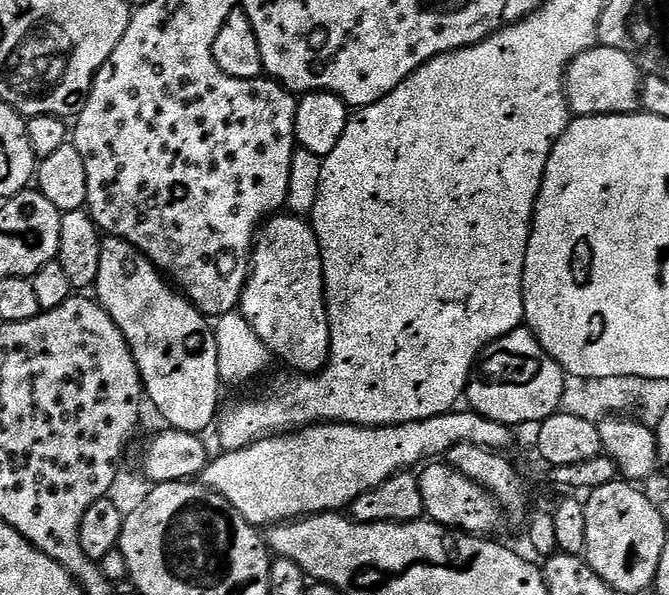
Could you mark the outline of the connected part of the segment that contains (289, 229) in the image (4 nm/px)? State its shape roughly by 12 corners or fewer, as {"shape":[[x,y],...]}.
{"shape":[[311,223],[256,233],[241,316],[300,374],[328,364],[324,271]]}

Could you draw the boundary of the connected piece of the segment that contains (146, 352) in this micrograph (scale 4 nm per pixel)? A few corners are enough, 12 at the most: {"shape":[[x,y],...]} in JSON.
{"shape":[[101,239],[95,299],[147,403],[204,434],[221,411],[218,342],[130,242]]}

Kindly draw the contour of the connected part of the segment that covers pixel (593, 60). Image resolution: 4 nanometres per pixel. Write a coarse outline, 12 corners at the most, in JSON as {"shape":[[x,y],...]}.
{"shape":[[597,46],[564,78],[573,117],[640,108],[630,54]]}

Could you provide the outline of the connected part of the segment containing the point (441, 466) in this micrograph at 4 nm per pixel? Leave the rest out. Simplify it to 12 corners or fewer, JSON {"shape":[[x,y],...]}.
{"shape":[[446,462],[419,473],[424,516],[492,534],[502,509]]}

